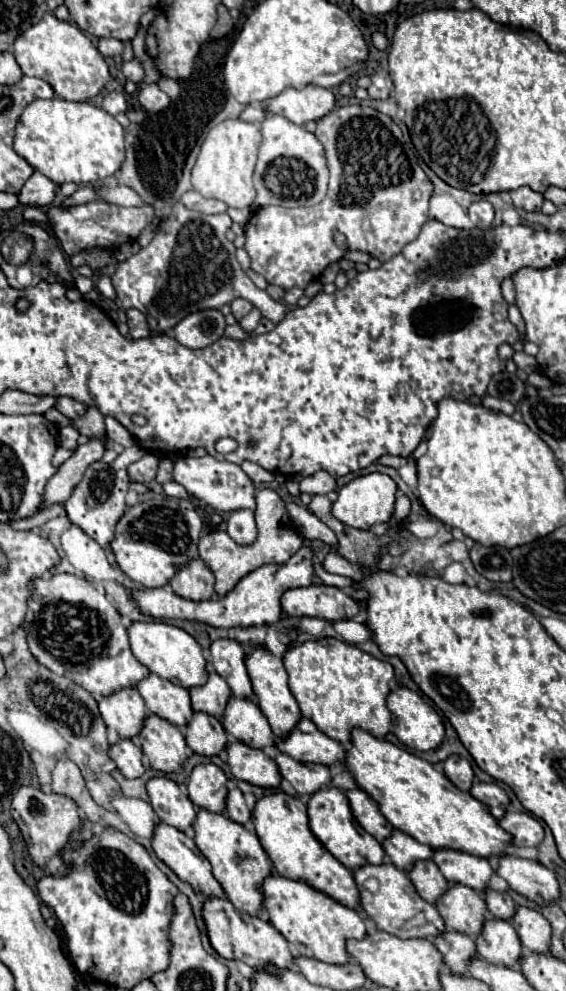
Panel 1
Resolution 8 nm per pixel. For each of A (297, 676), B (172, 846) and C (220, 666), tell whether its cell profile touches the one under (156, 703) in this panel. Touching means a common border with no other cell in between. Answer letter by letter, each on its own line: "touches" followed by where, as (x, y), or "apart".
A: apart
B: apart
C: apart

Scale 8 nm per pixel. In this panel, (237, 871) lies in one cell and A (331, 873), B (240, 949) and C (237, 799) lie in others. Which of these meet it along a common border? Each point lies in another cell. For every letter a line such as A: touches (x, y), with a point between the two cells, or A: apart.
A: touches (264, 851)
B: touches (235, 907)
C: touches (233, 819)

